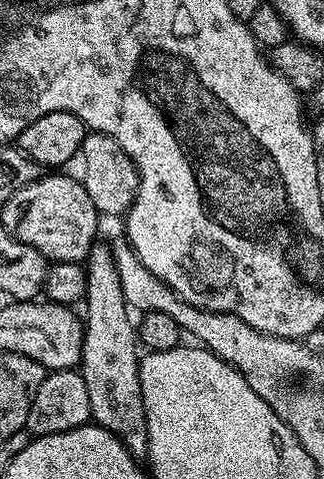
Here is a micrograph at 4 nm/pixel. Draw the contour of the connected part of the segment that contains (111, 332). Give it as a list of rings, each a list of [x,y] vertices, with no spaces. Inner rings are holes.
[[[101,241],[94,242],[84,268],[83,345],[79,370],[87,381],[87,397],[91,400],[92,422],[119,437],[119,441],[134,457],[149,453],[147,417],[141,392],[141,359],[135,323],[129,320],[131,308],[125,302],[112,250]],[[89,263],[89,267],[88,267]]]

